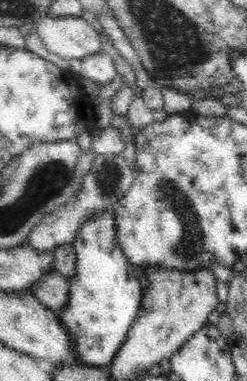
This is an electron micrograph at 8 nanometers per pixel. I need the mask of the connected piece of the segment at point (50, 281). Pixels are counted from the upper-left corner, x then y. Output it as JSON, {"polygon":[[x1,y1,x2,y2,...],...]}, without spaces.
{"polygon":[[54,269,42,281,38,281,34,287,30,287,29,292,37,296,46,307,49,307,59,315,63,305,66,305,68,301,68,279]]}

